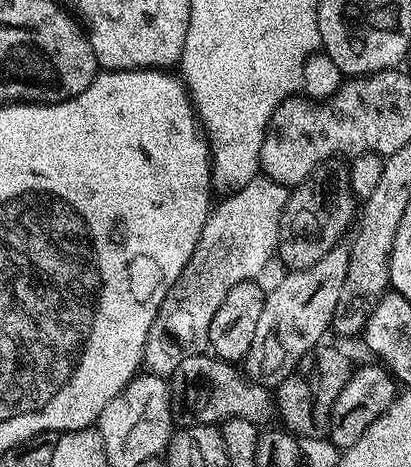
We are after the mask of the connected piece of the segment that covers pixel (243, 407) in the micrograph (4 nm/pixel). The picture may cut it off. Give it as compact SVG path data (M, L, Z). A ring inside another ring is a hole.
M201 353L194 357L186 357L178 369L170 376L172 389L172 417L180 427L211 427L223 425L229 421L241 419L257 425L264 425L274 415L274 395L269 388L249 378L239 366L227 363L225 359L217 359L211 353Z

